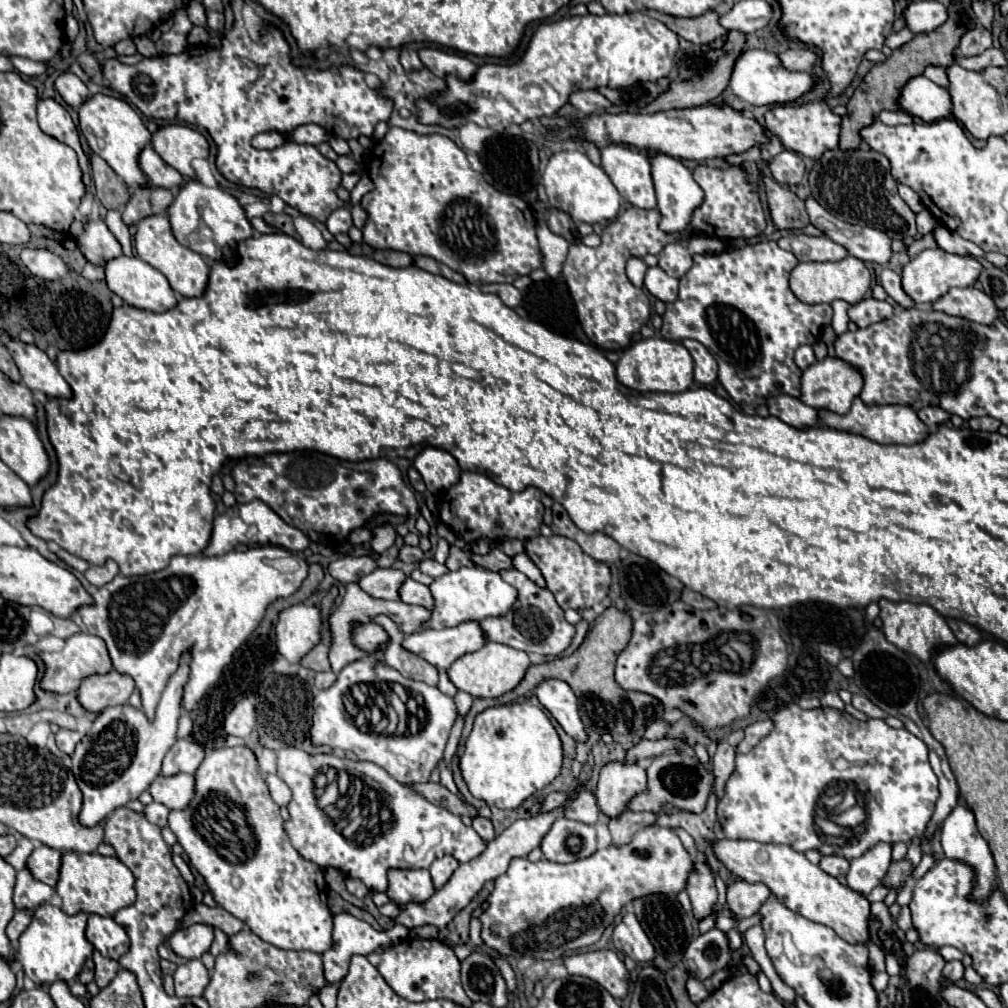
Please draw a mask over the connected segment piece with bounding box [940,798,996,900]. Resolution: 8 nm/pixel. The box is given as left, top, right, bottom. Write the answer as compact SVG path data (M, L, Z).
M960 798L958 804L952 808L952 812L942 820L940 824L940 840L942 840L942 848L944 854L952 860L962 860L966 864L970 864L976 872L976 888L974 888L974 900L986 900L986 896L996 888L996 874L994 874L994 858L990 854L990 848L986 844L986 840L980 836L980 832L976 830L976 822L974 822L974 814L972 810L966 806L966 802Z

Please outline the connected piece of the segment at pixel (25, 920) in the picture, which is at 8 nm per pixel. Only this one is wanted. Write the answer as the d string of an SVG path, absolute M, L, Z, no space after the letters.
M28 908L16 910L14 918L10 920L10 924L8 924L8 928L6 928L8 938L10 938L12 942L18 942L20 934L22 934L22 932L28 928L28 924L32 922L32 918L34 918L34 912L32 912L32 910L28 910Z

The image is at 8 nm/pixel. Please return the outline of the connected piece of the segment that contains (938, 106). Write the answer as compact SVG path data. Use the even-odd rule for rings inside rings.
M916 76L904 86L898 102L902 110L922 118L924 122L934 122L952 116L950 92L924 76Z

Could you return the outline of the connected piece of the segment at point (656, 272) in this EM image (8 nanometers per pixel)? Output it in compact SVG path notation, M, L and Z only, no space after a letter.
M658 266L648 268L646 278L644 278L644 286L652 296L656 296L662 302L674 302L678 296L678 278L668 276Z

